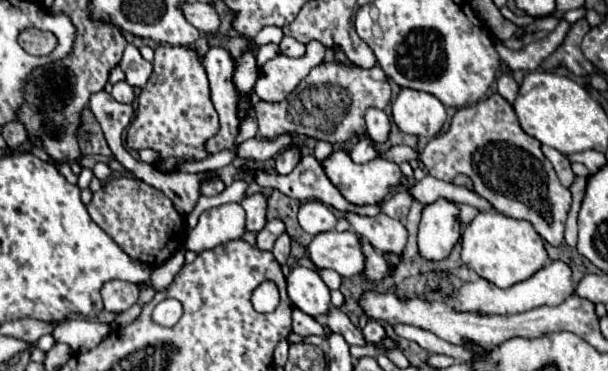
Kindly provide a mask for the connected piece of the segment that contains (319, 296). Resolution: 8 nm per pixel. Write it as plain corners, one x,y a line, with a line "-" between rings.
303,266
293,268
287,276
287,292
291,302
309,316
321,316
331,306
329,288
321,280
317,270

